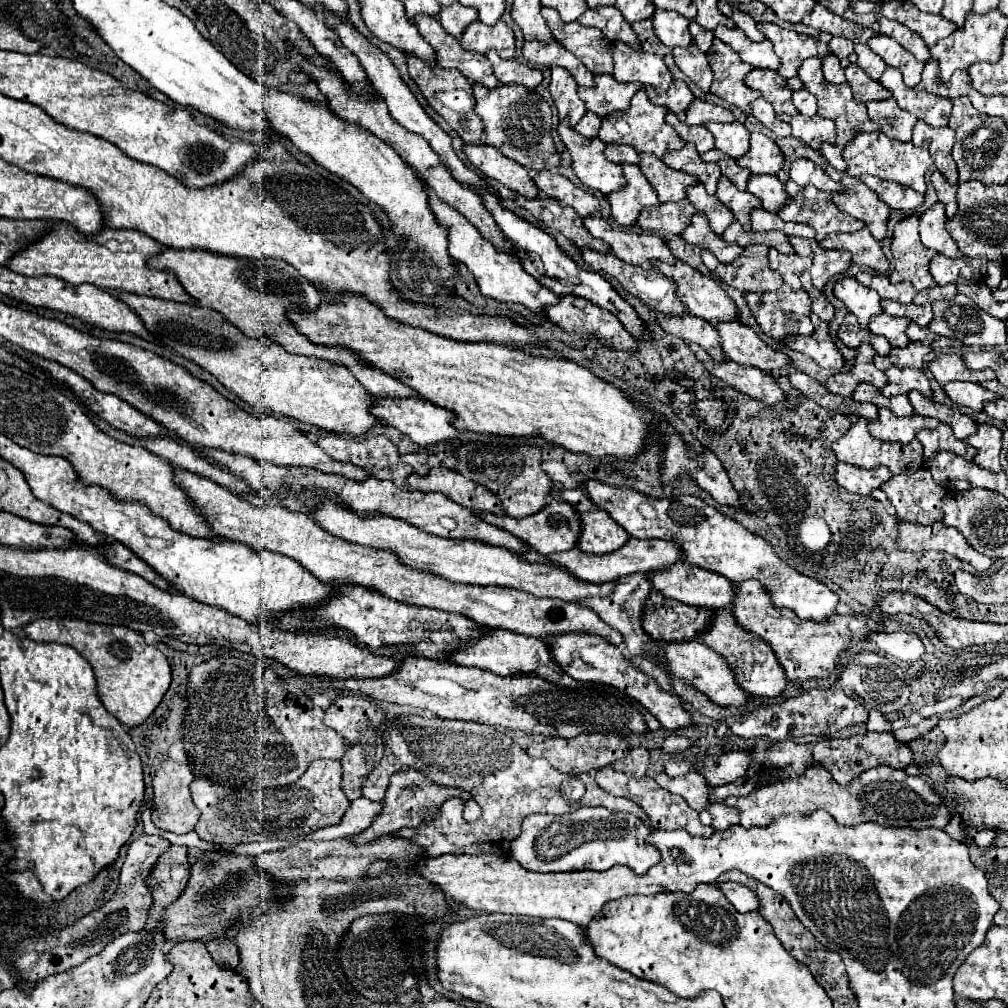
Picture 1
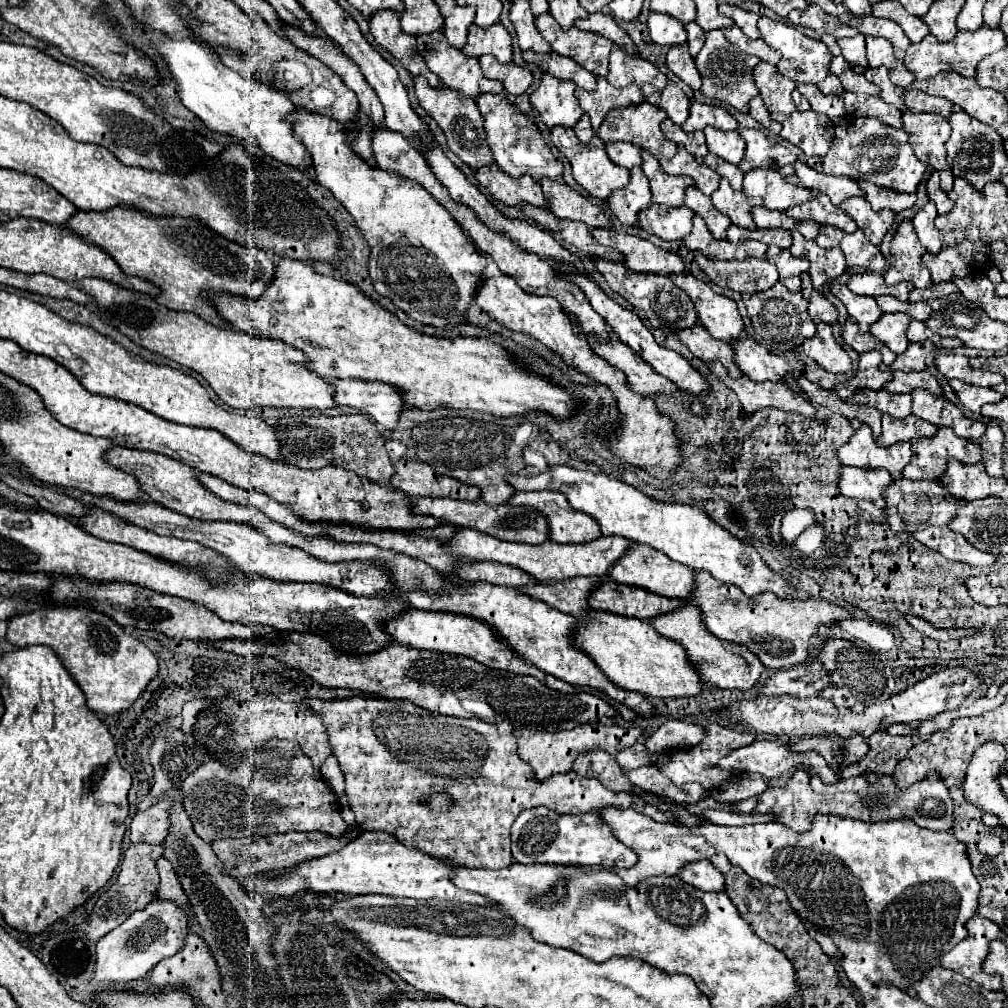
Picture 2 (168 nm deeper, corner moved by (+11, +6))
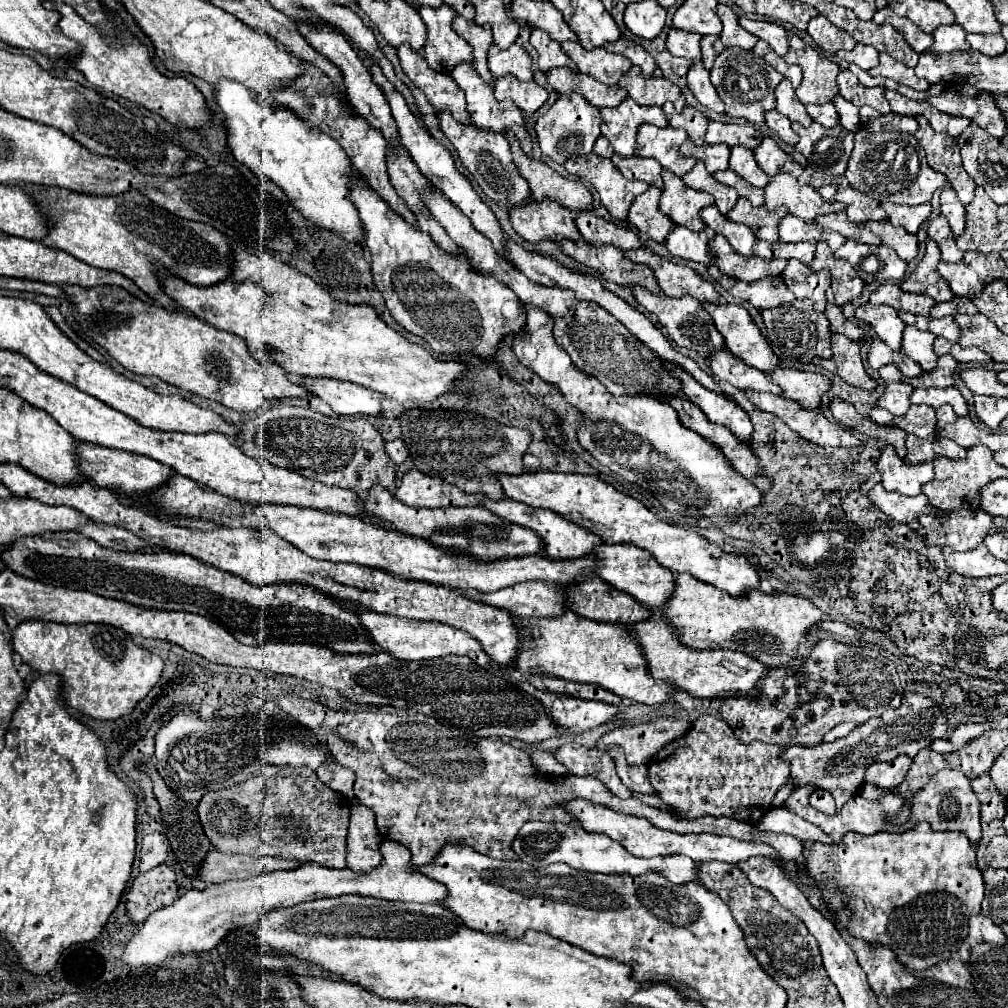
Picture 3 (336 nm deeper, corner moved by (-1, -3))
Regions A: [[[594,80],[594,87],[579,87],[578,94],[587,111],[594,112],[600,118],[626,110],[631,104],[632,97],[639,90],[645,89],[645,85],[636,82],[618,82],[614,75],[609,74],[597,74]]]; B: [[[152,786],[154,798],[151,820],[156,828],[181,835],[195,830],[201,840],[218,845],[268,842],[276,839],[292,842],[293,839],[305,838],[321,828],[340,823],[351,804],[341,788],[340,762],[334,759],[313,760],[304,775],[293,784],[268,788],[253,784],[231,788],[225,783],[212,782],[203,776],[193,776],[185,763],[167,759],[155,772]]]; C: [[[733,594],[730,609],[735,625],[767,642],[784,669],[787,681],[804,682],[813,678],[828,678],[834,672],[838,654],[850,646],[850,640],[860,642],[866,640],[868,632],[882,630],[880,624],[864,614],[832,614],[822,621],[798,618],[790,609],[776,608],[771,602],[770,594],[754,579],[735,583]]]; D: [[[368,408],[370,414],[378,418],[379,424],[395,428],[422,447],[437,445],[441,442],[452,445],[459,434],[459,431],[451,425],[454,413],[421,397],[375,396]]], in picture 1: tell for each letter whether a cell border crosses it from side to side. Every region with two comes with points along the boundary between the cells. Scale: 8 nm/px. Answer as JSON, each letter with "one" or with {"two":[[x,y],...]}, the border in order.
{"A":"one","B":{"two":[[195,777],[189,784],[191,799],[200,813],[194,827],[195,829]]},"C":"one","D":"one"}

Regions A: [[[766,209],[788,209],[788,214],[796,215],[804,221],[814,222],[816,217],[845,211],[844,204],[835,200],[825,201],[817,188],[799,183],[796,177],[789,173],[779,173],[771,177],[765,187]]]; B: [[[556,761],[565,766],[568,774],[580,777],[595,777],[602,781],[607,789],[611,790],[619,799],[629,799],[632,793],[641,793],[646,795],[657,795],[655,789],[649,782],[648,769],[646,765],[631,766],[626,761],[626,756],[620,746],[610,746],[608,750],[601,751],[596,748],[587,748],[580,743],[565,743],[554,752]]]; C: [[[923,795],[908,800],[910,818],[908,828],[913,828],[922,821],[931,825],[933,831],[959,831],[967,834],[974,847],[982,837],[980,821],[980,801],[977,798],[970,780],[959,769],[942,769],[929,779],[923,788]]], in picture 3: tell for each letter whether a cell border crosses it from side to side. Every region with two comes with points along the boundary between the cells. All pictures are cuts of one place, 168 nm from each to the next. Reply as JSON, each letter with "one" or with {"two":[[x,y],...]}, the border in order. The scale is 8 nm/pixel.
{"A":"one","B":{"two":[[606,751],[614,763],[616,775],[632,792]]},"C":"one"}

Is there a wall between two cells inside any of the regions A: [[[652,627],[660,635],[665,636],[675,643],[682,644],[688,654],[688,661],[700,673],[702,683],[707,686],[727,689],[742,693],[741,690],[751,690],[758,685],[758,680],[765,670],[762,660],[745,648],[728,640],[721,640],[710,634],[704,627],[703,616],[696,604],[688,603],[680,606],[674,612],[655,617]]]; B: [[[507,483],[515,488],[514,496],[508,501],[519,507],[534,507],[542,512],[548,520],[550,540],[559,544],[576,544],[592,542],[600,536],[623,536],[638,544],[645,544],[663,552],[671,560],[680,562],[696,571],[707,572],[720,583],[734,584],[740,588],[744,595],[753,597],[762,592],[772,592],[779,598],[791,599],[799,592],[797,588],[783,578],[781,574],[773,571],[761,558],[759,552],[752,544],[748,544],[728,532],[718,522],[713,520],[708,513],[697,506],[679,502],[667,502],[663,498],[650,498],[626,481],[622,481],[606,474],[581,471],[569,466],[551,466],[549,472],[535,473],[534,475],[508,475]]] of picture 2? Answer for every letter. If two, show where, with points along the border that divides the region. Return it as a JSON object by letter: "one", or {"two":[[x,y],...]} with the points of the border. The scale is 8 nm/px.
{"A":"one","B":{"two":[[516,491],[560,491],[572,507],[587,513],[598,524],[599,531],[602,534]]}}

